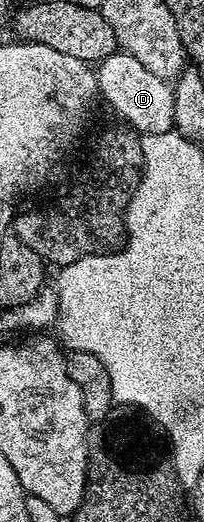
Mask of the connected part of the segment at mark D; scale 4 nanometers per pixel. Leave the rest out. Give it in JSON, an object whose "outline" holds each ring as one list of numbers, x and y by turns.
{"outline":[[124,53,102,59,100,63,96,64,95,70,100,98,106,99,113,106,114,113,122,115,126,119,124,122,132,130,151,135,174,130,173,88,166,80,155,77,155,73,143,69,143,65,139,65,139,61,135,57]]}

